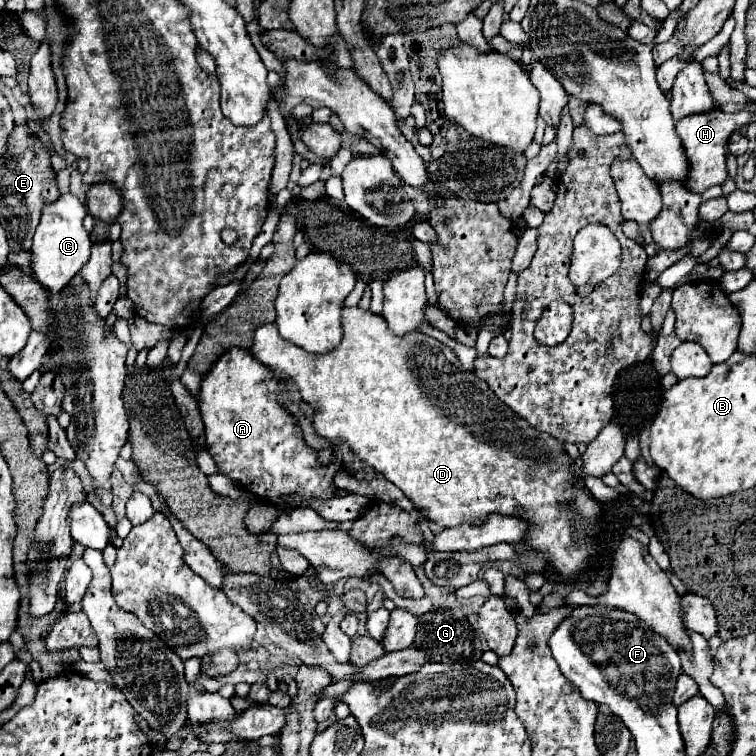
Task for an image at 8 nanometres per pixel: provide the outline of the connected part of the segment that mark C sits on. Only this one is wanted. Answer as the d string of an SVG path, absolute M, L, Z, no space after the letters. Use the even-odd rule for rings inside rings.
M71 193L59 195L57 201L47 201L43 205L41 221L33 235L33 275L35 279L49 289L51 293L59 293L67 281L87 263L91 239L83 227L83 217L87 215L85 205Z

